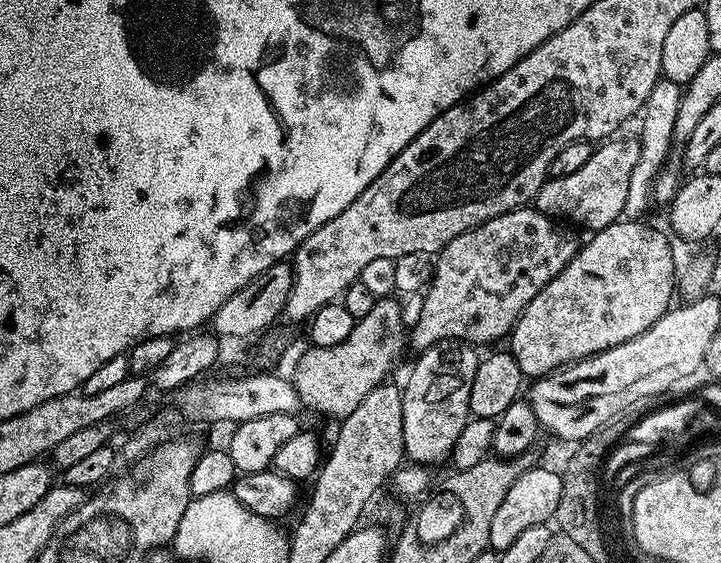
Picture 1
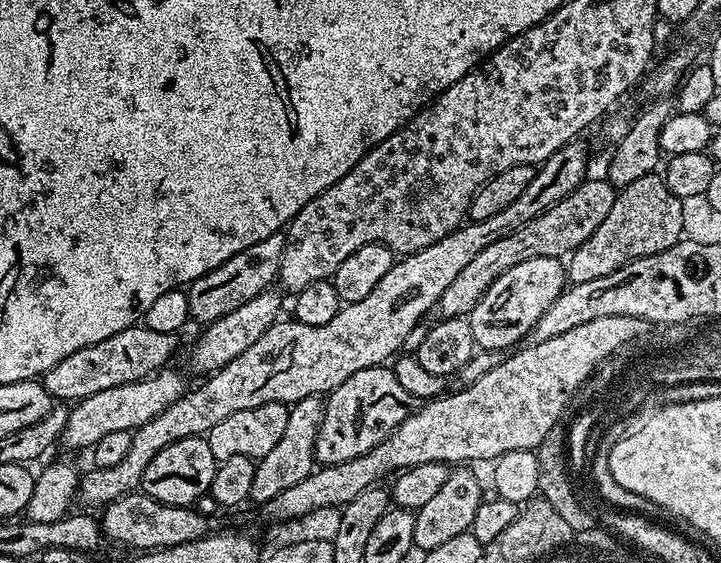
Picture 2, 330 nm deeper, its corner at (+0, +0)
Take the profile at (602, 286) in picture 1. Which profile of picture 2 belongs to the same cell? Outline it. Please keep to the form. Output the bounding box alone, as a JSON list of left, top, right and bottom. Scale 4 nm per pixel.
[466,258,566,352]

